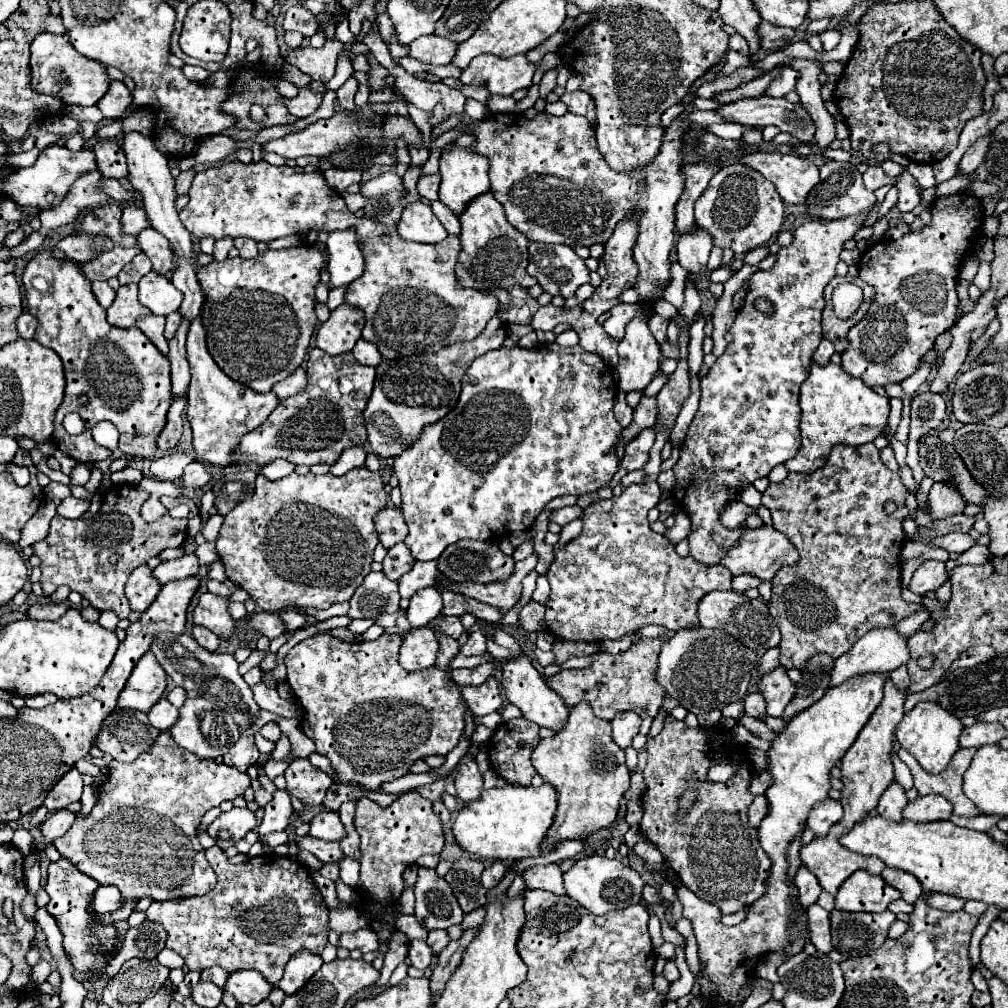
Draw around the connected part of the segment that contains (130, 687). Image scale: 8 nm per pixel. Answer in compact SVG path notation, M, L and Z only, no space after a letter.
M148 651L138 663L136 671L128 677L124 691L120 693L120 709L138 709L148 711L166 689L166 673L156 661L156 657Z

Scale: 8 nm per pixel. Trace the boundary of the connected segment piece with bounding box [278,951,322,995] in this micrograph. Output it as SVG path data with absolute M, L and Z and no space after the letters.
M300 951L296 953L286 971L284 971L284 977L280 979L278 987L284 991L284 995L294 995L298 993L306 983L308 979L322 967L322 959L320 955L312 955L308 951Z

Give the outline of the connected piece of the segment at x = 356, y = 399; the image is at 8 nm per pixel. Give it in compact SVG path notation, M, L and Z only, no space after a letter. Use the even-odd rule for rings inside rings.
M310 349L308 353L308 361L306 361L306 375L308 375L308 385L304 391L300 391L294 397L282 399L276 409L268 415L268 419L256 427L254 431L248 431L242 441L236 445L236 449L232 451L232 463L234 465L266 465L270 461L276 459L286 459L294 465L316 465L316 463L328 463L332 465L344 449L354 447L354 445L364 445L366 443L366 431L364 431L364 417L362 411L370 399L372 393L372 385L374 385L374 367L368 365L360 365L356 363L352 353L342 353L342 355L328 355L322 349ZM340 377L348 377L354 383L352 393L342 395L340 393Z

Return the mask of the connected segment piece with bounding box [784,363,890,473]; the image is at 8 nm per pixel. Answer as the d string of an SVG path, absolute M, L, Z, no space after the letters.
M812 363L808 379L802 383L800 409L802 447L794 459L784 463L786 469L794 473L814 473L816 469L824 467L832 447L836 445L858 447L874 441L878 435L882 435L890 415L888 397L874 393L864 385L862 379L848 375L840 365L834 363L828 363L828 367Z

